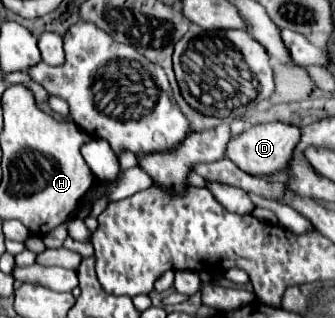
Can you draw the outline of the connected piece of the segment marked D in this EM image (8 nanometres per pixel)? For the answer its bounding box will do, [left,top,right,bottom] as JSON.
[226,123,298,175]

